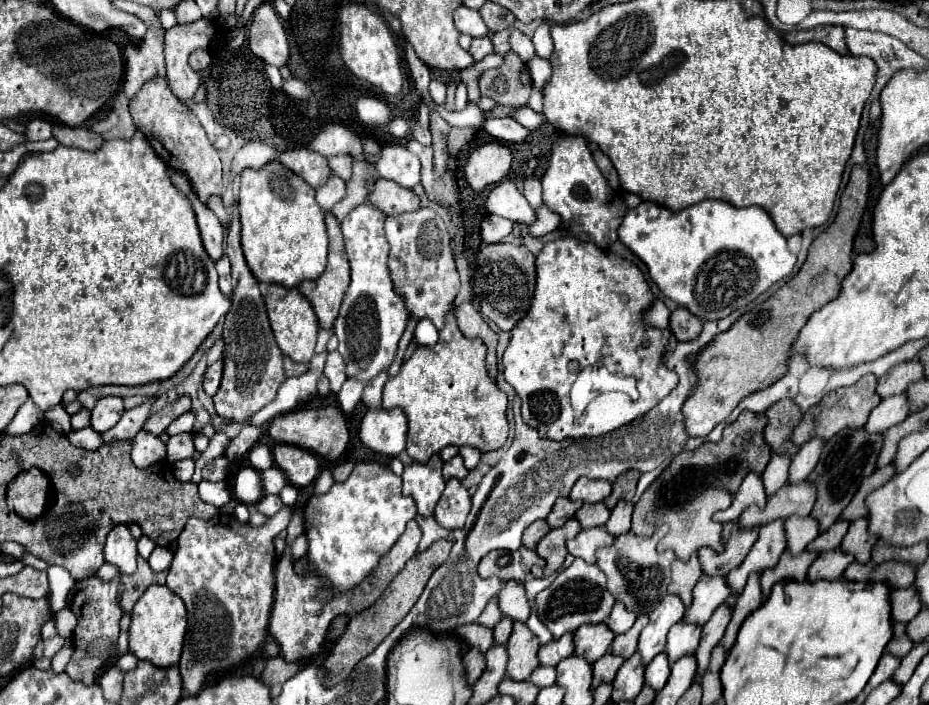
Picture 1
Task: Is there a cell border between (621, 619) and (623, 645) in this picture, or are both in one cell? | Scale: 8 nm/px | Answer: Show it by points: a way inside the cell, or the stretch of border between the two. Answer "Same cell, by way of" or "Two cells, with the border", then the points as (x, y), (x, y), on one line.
Two cells, with the border (616, 636), (629, 631), (635, 624), (638, 616)

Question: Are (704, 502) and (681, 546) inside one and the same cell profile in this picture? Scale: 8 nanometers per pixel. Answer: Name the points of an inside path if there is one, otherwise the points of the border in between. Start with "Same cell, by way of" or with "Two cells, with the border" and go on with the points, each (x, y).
Same cell, by way of (700, 518)

